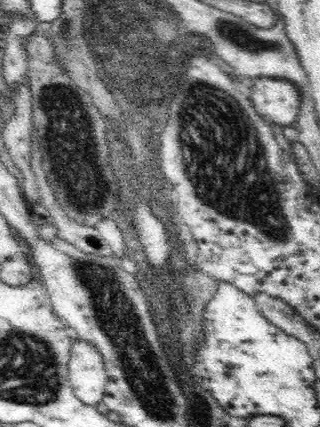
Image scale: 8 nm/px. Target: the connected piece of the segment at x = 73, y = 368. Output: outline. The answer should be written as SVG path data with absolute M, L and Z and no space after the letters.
M86 341L74 342L68 359L68 381L72 392L85 405L102 402L108 383L103 355Z

